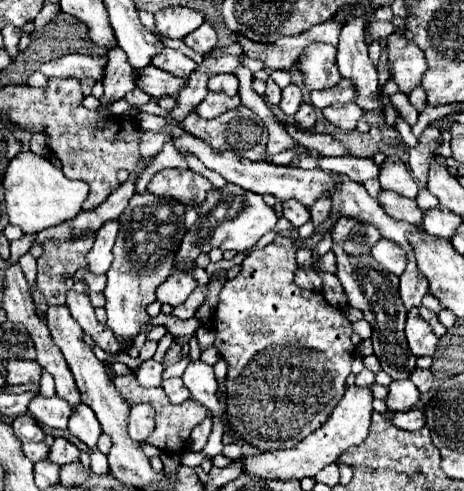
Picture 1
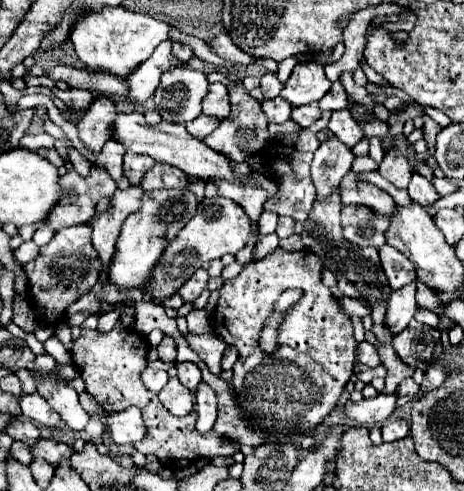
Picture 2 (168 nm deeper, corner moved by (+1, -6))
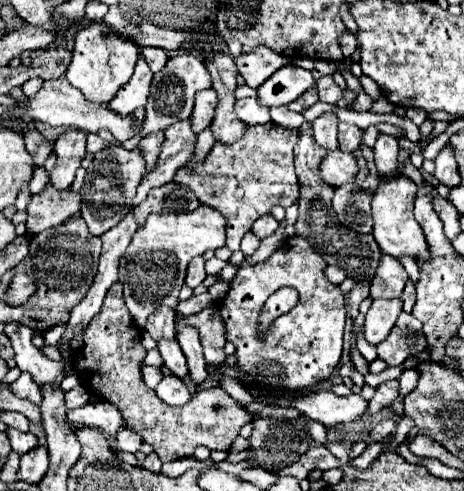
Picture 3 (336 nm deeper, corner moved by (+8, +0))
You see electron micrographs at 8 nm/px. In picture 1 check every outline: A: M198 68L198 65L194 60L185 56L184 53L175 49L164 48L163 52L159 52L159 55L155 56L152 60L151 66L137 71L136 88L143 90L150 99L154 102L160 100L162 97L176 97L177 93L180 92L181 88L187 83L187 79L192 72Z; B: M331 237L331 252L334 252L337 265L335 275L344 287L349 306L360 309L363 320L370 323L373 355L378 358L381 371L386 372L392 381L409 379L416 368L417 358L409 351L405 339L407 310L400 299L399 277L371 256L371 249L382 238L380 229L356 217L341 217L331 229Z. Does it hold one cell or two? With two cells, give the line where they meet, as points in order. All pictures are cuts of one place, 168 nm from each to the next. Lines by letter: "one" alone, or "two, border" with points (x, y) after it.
A: two, border (151, 65), (178, 78), (186, 79)
B: two, border (333, 243), (337, 243), (352, 254), (370, 253)

